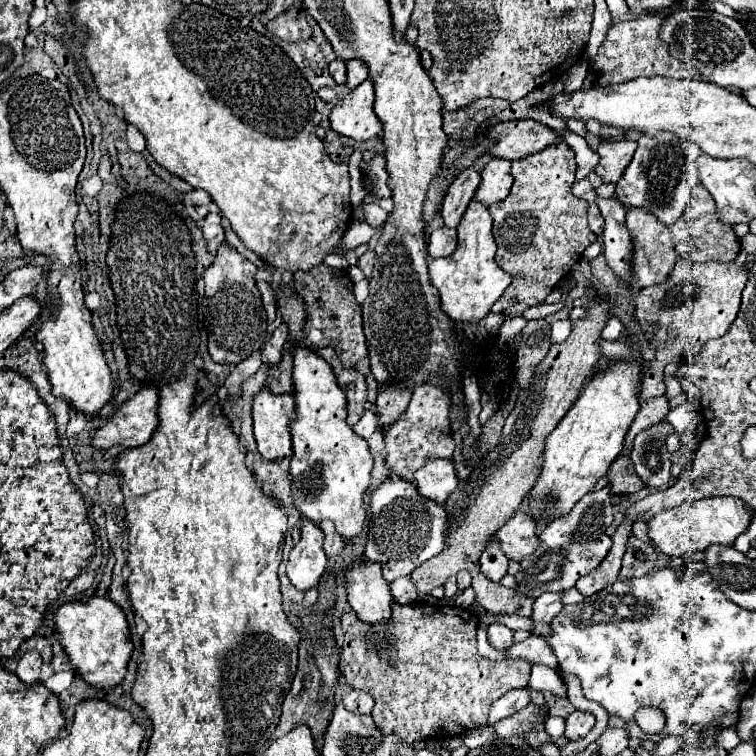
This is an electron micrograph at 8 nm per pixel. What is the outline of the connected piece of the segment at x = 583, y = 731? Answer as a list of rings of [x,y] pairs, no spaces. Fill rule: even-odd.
[[[574,711],[566,717],[566,737],[570,741],[576,741],[584,735],[588,735],[588,731],[594,727],[594,715],[592,713],[584,713],[584,711]]]

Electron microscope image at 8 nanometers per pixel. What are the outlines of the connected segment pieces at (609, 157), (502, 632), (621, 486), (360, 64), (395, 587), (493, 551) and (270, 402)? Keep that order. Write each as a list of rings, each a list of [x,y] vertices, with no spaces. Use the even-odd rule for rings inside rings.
[[[624,139],[624,141],[602,141],[598,147],[598,167],[596,173],[604,183],[616,183],[618,177],[622,177],[622,169],[630,163],[630,157],[634,155],[636,141]]]
[[[492,623],[488,627],[488,639],[496,649],[508,649],[508,647],[514,645],[512,631],[508,627],[504,627],[504,625],[498,625],[498,623]]]
[[[624,453],[610,465],[608,483],[610,483],[612,493],[616,495],[632,495],[644,487],[634,471],[634,463]]]
[[[352,59],[346,65],[348,65],[348,81],[346,81],[346,87],[348,89],[354,89],[356,85],[360,85],[362,81],[368,79],[368,67],[366,67],[364,61]]]
[[[400,577],[400,581],[394,581],[390,583],[390,589],[392,589],[392,595],[394,599],[400,603],[400,605],[414,605],[420,601],[410,577]]]
[[[490,537],[490,541],[486,543],[486,549],[480,557],[480,571],[490,579],[490,581],[500,581],[506,575],[508,569],[508,557],[502,553],[502,549],[498,549],[498,543],[494,541],[494,537]]]
[[[262,389],[254,397],[252,405],[254,437],[258,453],[266,461],[292,457],[292,435],[290,423],[296,419],[292,395],[272,395]]]

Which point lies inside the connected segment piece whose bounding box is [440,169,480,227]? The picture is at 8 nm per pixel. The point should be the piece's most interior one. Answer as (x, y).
(460, 193)

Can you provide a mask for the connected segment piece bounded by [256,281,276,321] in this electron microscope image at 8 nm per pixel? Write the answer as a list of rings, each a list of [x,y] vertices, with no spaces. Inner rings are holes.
[[[258,281],[256,287],[262,293],[262,301],[264,301],[268,321],[274,321],[274,317],[276,317],[276,293],[274,293],[274,289],[266,281]]]

